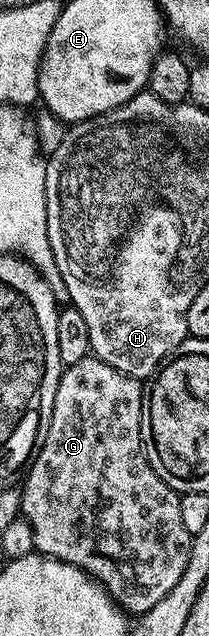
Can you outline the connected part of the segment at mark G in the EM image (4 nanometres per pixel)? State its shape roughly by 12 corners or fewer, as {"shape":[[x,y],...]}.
{"shape":[[64,367],[21,486],[38,554],[138,617],[185,573],[144,384]]}

